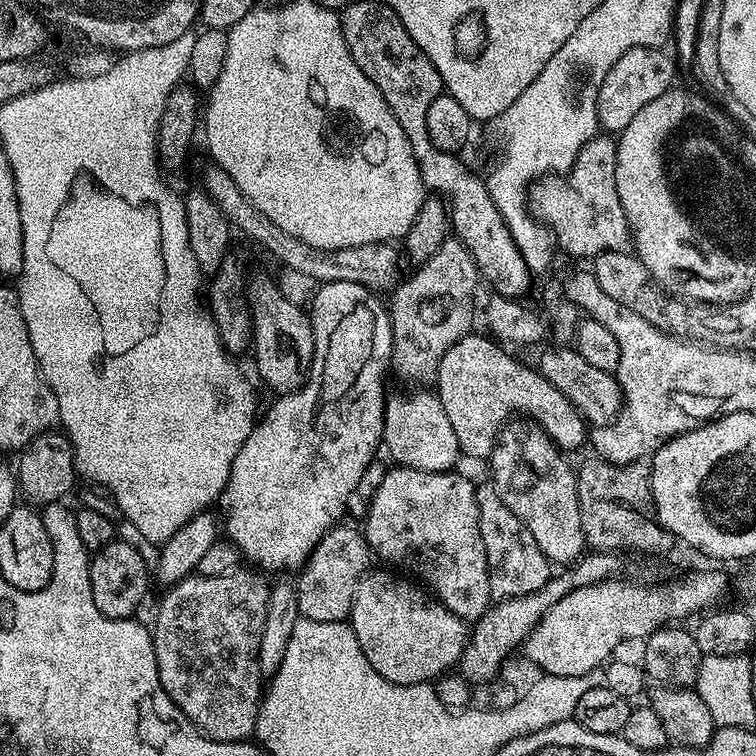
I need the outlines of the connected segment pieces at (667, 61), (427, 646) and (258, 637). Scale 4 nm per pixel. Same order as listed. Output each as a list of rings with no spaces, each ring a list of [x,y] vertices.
[[[631,48],[614,62],[610,74],[606,74],[606,82],[602,82],[602,90],[598,90],[596,109],[600,119],[600,128],[608,134],[618,134],[630,126],[634,114],[654,102],[658,94],[666,94],[673,87],[676,76],[676,64],[660,48]]]
[[[384,570],[388,572],[369,571],[360,579],[358,590],[354,594],[354,606],[352,607],[352,615],[350,623],[354,634],[358,638],[358,646],[362,646],[362,654],[366,654],[366,662],[370,662],[370,666],[374,666],[374,670],[378,670],[378,674],[382,674],[382,678],[386,678],[395,684],[427,684],[435,681],[445,675],[449,670],[455,669],[459,663],[463,650],[468,645],[470,628],[465,621],[456,617],[448,607],[441,604],[435,596],[429,594],[419,583],[413,582],[411,579],[405,578],[403,575],[397,574],[392,570]]]
[[[244,571],[218,578],[193,574],[171,585],[160,600],[156,625],[153,623],[150,628],[158,662],[158,678],[166,694],[170,694],[178,710],[182,710],[190,723],[195,724],[209,740],[220,740],[223,744],[248,740],[256,732],[262,699],[258,642],[262,642],[270,584],[255,571]]]

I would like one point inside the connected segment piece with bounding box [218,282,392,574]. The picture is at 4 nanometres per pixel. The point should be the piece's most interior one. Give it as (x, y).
(290, 484)

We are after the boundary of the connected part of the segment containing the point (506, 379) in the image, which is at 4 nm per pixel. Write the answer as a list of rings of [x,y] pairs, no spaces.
[[[469,334],[463,336],[450,350],[446,350],[446,358],[442,358],[442,366],[438,366],[438,374],[434,381],[434,391],[442,402],[442,410],[446,410],[446,418],[450,418],[450,426],[454,426],[454,434],[458,437],[458,446],[465,457],[473,456],[480,460],[491,457],[496,449],[496,440],[505,424],[513,419],[515,412],[521,412],[521,417],[539,424],[541,430],[549,436],[557,448],[585,447],[586,421],[580,411],[575,408],[552,383],[543,376],[535,367],[527,368],[520,360],[511,356],[507,347],[501,346],[495,339],[487,335],[476,336]]]

